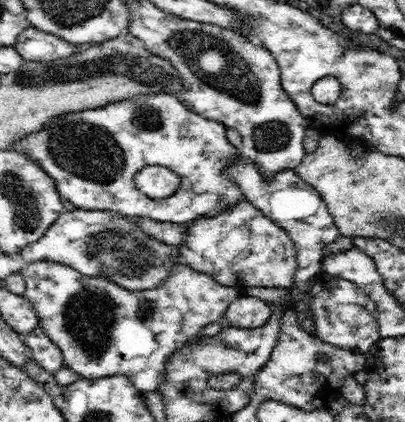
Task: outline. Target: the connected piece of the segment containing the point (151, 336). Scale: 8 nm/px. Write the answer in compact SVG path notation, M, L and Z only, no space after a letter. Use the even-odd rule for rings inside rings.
M37 261L29 263L20 274L26 281L24 296L31 302L39 327L63 354L64 365L83 378L97 379L107 375L126 375L140 393L155 392L164 384L166 365L176 349L193 343L204 326L219 321L229 304L242 294L235 287L225 287L210 275L175 261L165 281L152 290L128 290L107 280L89 277L69 265Z

